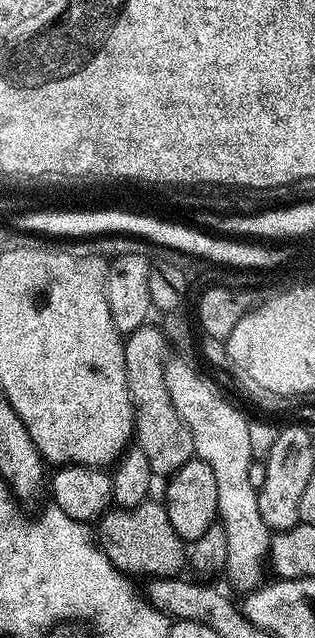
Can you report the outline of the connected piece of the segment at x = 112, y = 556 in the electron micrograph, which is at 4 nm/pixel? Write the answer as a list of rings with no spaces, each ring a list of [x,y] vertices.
[[[148,502],[136,508],[112,507],[97,520],[97,543],[99,549],[128,577],[175,578],[184,571],[187,548],[184,540],[173,530],[169,514],[162,503]]]

